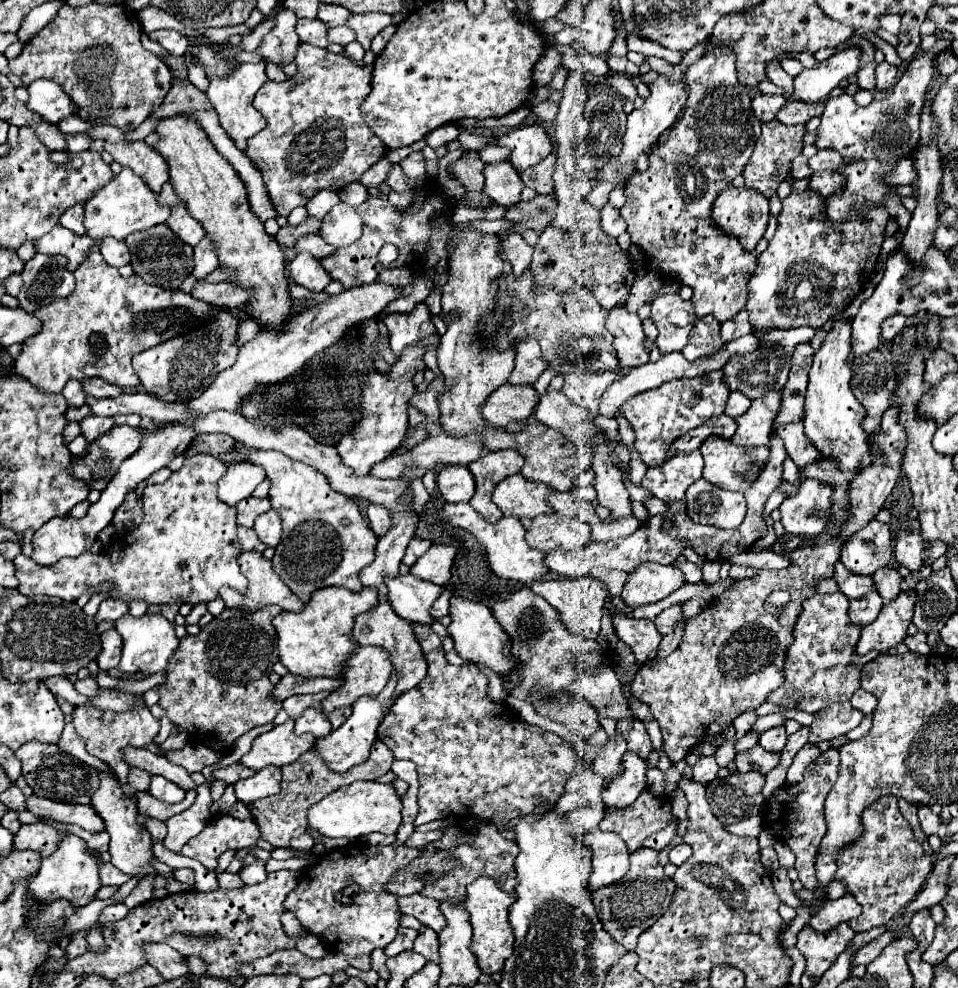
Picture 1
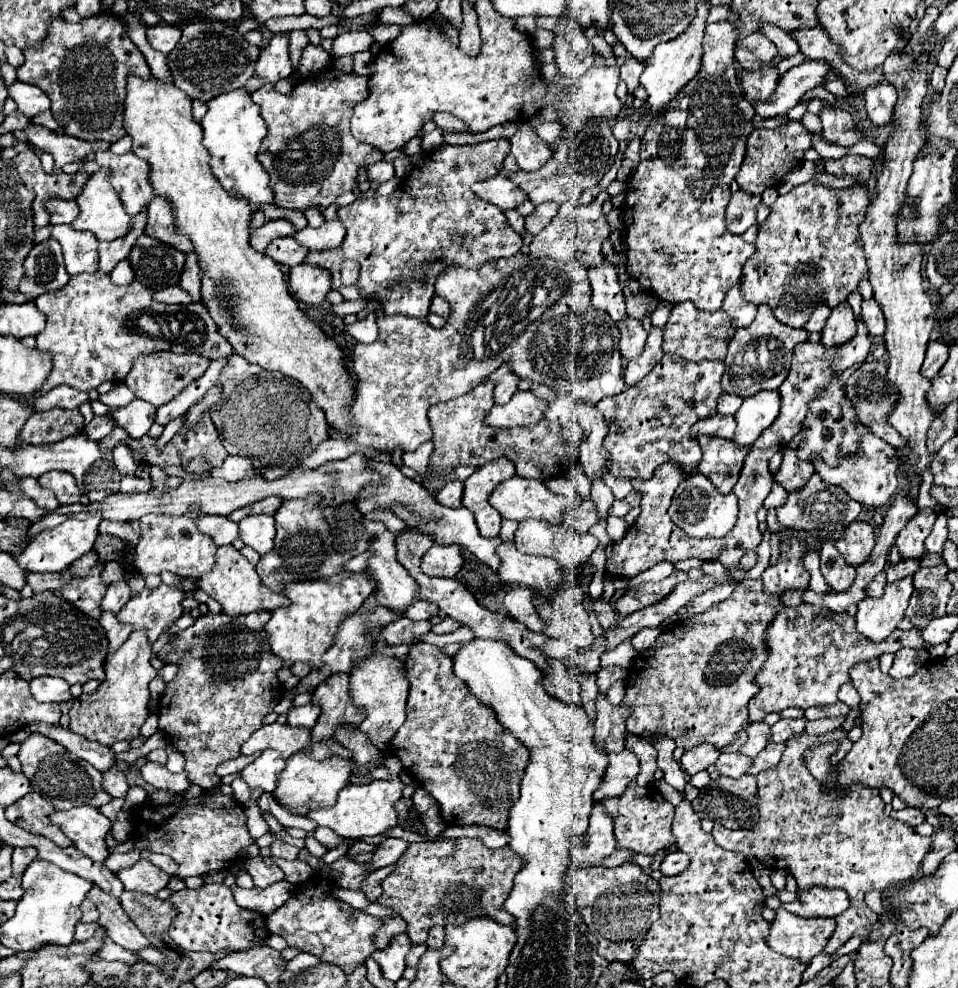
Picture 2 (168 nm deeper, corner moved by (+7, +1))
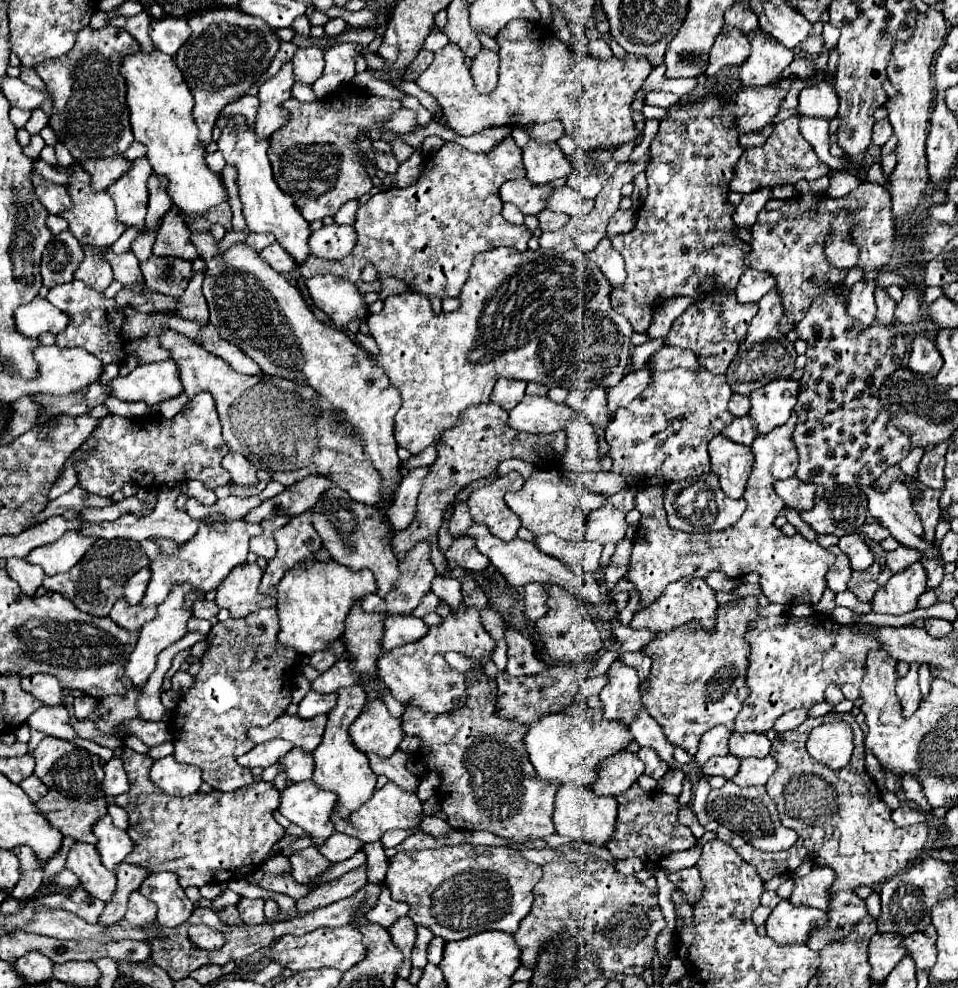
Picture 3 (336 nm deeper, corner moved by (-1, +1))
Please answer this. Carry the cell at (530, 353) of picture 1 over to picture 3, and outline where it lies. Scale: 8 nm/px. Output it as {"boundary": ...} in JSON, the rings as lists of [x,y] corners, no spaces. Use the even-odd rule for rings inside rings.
{"boundary":[[[498,379],[492,391],[492,403],[498,403],[502,409],[510,411],[514,409],[520,399],[524,397],[524,389],[526,383],[524,381],[516,381],[516,379]]]}

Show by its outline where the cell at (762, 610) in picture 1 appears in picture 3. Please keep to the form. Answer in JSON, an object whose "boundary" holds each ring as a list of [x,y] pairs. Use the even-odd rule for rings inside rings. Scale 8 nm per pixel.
{"boundary":[[[744,597],[736,605],[722,605],[718,609],[718,623],[714,633],[706,633],[696,629],[694,625],[688,629],[678,629],[666,635],[652,639],[642,651],[652,659],[652,677],[648,685],[648,693],[642,697],[646,711],[656,719],[656,723],[666,731],[670,743],[682,747],[688,755],[696,755],[700,737],[716,727],[726,725],[728,729],[734,727],[734,719],[742,709],[744,699],[748,697],[746,687],[746,669],[748,669],[748,643],[744,641],[744,633],[748,631],[748,623],[758,617],[756,613],[758,601],[756,597]]]}

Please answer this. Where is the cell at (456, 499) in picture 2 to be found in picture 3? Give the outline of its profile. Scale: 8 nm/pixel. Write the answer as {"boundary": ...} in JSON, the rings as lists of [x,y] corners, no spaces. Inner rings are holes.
{"boundary":[[[456,503],[454,505],[454,515],[452,515],[450,525],[448,525],[450,535],[452,537],[460,537],[464,531],[468,531],[470,525],[472,525],[472,517],[470,517],[468,505],[466,503]]]}

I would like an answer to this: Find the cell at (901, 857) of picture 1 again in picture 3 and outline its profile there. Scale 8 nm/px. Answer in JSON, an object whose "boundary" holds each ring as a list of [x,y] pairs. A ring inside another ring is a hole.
{"boundary":[[[828,713],[824,717],[808,717],[796,729],[778,733],[778,737],[772,741],[770,755],[776,759],[778,767],[768,779],[766,791],[770,799],[776,803],[782,825],[794,829],[798,833],[798,841],[788,851],[764,853],[750,847],[750,843],[746,843],[740,835],[736,835],[726,827],[718,827],[716,835],[720,841],[732,845],[746,863],[754,865],[762,881],[768,881],[774,875],[794,873],[810,851],[818,855],[814,861],[816,865],[820,863],[834,869],[836,873],[834,899],[830,899],[830,911],[826,911],[826,915],[830,915],[828,929],[814,931],[814,935],[810,935],[810,943],[806,943],[812,951],[818,953],[828,943],[840,941],[844,935],[848,935],[854,923],[858,923],[858,919],[862,919],[868,913],[866,901],[854,893],[854,887],[860,885],[878,887],[886,879],[906,869],[918,857],[922,857],[928,845],[928,827],[924,823],[910,827],[894,825],[894,821],[890,819],[890,809],[882,801],[882,793],[878,785],[872,781],[872,777],[866,771],[864,733],[858,727],[852,713]],[[832,719],[844,719],[846,723],[852,725],[854,745],[856,745],[852,755],[856,761],[848,763],[838,771],[820,765],[806,751],[806,739],[810,731],[816,725]]]}

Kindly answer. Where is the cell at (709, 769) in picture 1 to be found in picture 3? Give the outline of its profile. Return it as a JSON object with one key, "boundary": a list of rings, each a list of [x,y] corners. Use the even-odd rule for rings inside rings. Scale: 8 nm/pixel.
{"boundary":[[[714,727],[714,729],[706,731],[706,735],[702,735],[698,753],[694,757],[698,761],[698,765],[704,765],[714,755],[726,755],[730,735],[732,735],[732,731],[728,727]]]}

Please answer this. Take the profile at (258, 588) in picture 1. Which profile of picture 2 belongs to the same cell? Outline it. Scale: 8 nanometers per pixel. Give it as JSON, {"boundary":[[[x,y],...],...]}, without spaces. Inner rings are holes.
{"boundary":[[[232,545],[230,547],[220,547],[216,553],[216,563],[214,567],[198,579],[198,587],[206,591],[212,599],[216,599],[222,605],[222,611],[226,615],[246,615],[252,611],[274,611],[278,607],[290,605],[290,599],[286,595],[270,591],[250,565],[250,561],[236,551]]]}

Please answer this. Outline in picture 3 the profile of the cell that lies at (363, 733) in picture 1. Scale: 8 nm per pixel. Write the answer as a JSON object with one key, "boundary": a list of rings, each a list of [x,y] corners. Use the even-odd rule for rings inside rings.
{"boundary":[[[312,781],[292,783],[282,791],[280,813],[294,825],[302,827],[312,839],[314,847],[326,843],[334,833],[330,823],[330,813],[336,805],[336,795],[330,791],[320,791]]]}

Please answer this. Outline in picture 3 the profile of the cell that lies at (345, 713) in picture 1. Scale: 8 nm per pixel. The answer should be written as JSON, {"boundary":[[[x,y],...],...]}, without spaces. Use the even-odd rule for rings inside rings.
{"boundary":[[[396,751],[392,757],[388,759],[380,759],[376,755],[368,755],[370,759],[370,767],[376,775],[384,775],[388,777],[392,783],[396,783],[402,791],[406,793],[416,793],[420,779],[416,775],[412,775],[406,769],[406,761],[408,761],[408,753],[404,751]]]}

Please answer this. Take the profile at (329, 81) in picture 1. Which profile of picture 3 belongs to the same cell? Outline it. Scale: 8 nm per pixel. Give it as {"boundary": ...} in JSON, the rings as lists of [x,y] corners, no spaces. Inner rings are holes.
{"boundary":[[[354,91],[352,93],[342,93],[338,97],[314,101],[314,103],[300,103],[298,99],[288,99],[284,107],[290,111],[290,119],[286,127],[276,131],[270,137],[270,147],[268,147],[268,157],[272,163],[274,179],[278,187],[294,199],[296,209],[302,213],[306,221],[316,221],[324,219],[326,215],[336,215],[338,209],[352,199],[362,197],[372,189],[372,181],[368,173],[364,171],[360,159],[352,153],[348,147],[352,141],[358,143],[358,131],[364,129],[370,139],[402,139],[414,149],[422,145],[422,141],[430,135],[436,135],[444,141],[456,141],[464,149],[470,151],[488,151],[496,143],[500,143],[506,135],[510,135],[510,127],[488,127],[480,133],[462,137],[450,127],[444,127],[436,121],[430,121],[426,127],[416,125],[410,133],[392,133],[392,131],[378,131],[374,123],[378,119],[386,119],[386,115],[392,115],[394,111],[402,109],[402,103],[396,99],[384,99],[376,95],[368,95],[364,91]]]}

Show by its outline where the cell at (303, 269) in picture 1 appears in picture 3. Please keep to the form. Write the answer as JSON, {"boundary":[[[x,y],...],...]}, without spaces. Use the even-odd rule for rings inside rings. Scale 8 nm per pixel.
{"boundary":[[[316,275],[306,281],[312,303],[324,311],[336,327],[346,327],[348,323],[360,319],[364,321],[370,311],[364,297],[354,283],[336,275]]]}

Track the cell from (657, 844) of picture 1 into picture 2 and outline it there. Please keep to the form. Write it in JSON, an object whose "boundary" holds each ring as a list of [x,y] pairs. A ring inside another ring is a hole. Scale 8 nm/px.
{"boundary":[[[618,849],[616,853],[612,853],[606,861],[602,861],[602,865],[604,867],[616,867],[616,865],[622,865],[624,861],[628,861],[630,857],[634,857],[634,855],[638,855],[636,851],[622,851],[622,849]]]}

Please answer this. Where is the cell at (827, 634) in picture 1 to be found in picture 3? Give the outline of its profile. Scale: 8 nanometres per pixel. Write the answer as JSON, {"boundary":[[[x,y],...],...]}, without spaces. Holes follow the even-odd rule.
{"boundary":[[[790,613],[756,619],[746,631],[746,641],[750,643],[750,669],[746,671],[750,697],[734,721],[734,731],[740,733],[756,731],[756,725],[764,725],[764,729],[758,731],[768,731],[782,713],[810,709],[812,705],[822,703],[824,691],[830,683],[860,683],[868,651],[880,649],[880,643],[874,637],[852,633],[848,625],[836,625],[828,619],[814,621],[814,617],[798,619]],[[778,699],[786,701],[784,711],[774,703]]]}

